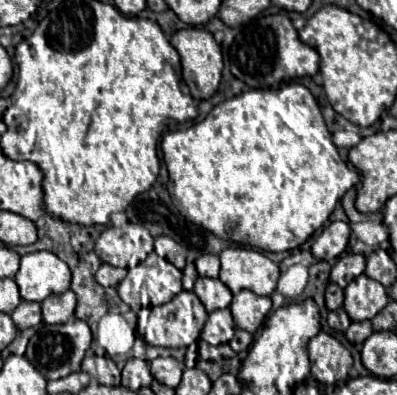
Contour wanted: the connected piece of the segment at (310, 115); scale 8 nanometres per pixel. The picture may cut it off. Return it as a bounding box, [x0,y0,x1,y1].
[160,82,360,252]

